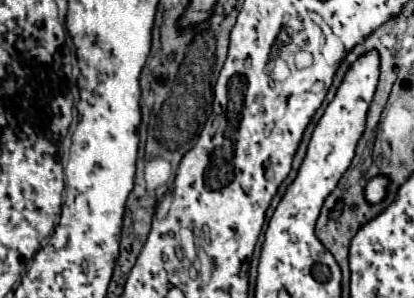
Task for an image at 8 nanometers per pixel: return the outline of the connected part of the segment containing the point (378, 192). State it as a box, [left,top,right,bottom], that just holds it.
[365,177,387,203]

